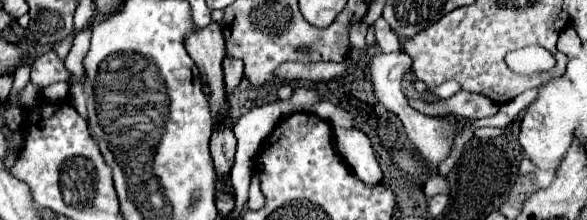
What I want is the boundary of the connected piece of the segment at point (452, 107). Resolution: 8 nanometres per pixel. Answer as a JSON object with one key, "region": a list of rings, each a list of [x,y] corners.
{"region":[[[460,90],[456,96],[452,96],[448,100],[438,100],[438,102],[410,100],[410,106],[422,114],[428,114],[428,116],[456,114],[456,116],[464,116],[470,120],[494,116],[498,112],[498,106],[494,106],[488,98],[464,92],[464,90]]]}

